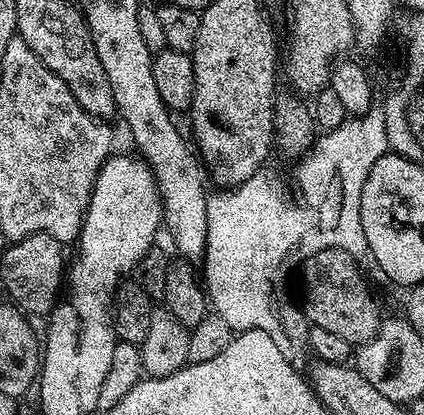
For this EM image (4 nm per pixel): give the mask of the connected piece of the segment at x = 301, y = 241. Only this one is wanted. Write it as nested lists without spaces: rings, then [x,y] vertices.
[[[372,110],[372,111],[369,111],[367,114],[357,115],[355,118],[346,119],[344,124],[341,125],[340,128],[330,129],[328,131],[325,131],[323,135],[321,135],[319,139],[317,139],[315,143],[313,143],[312,147],[308,149],[303,159],[301,159],[299,163],[297,163],[297,164],[301,163],[296,168],[296,188],[298,191],[301,192],[300,201],[298,201],[297,204],[295,204],[295,202],[292,200],[287,200],[287,198],[284,197],[283,190],[280,189],[279,186],[276,185],[274,181],[267,180],[267,178],[264,177],[264,174],[257,174],[255,176],[251,176],[249,180],[245,182],[245,184],[239,184],[237,188],[234,188],[231,190],[217,191],[218,193],[217,196],[216,196],[216,193],[209,195],[208,205],[206,206],[206,222],[208,223],[208,237],[206,238],[206,246],[204,247],[204,254],[202,257],[202,263],[204,263],[204,272],[202,268],[202,283],[208,294],[211,311],[215,313],[215,315],[221,316],[221,318],[223,318],[223,320],[226,321],[226,323],[229,326],[231,326],[232,329],[234,329],[237,333],[248,332],[252,328],[257,328],[258,330],[262,330],[262,334],[270,334],[270,338],[274,338],[274,346],[278,346],[278,350],[282,350],[282,358],[286,358],[286,362],[290,362],[292,365],[296,367],[297,370],[303,369],[304,356],[302,353],[300,353],[300,344],[302,348],[302,341],[305,339],[305,337],[307,337],[310,325],[309,325],[307,316],[304,315],[303,307],[301,307],[299,303],[291,304],[291,302],[288,301],[286,297],[284,297],[284,292],[282,289],[280,289],[280,287],[282,287],[283,284],[287,282],[288,275],[291,274],[292,268],[299,269],[301,265],[303,265],[304,261],[308,259],[309,256],[318,254],[318,250],[326,250],[327,248],[341,248],[342,250],[346,250],[347,252],[350,253],[350,255],[355,256],[357,258],[363,257],[362,254],[365,255],[365,253],[368,252],[368,243],[366,242],[366,234],[362,230],[362,210],[360,209],[360,207],[362,206],[362,190],[364,189],[364,183],[366,182],[366,178],[368,177],[368,175],[370,174],[370,170],[374,166],[374,162],[376,161],[377,158],[380,157],[380,155],[383,155],[384,153],[387,153],[388,151],[389,151],[388,135],[386,134],[386,130],[384,129],[383,111]]]

